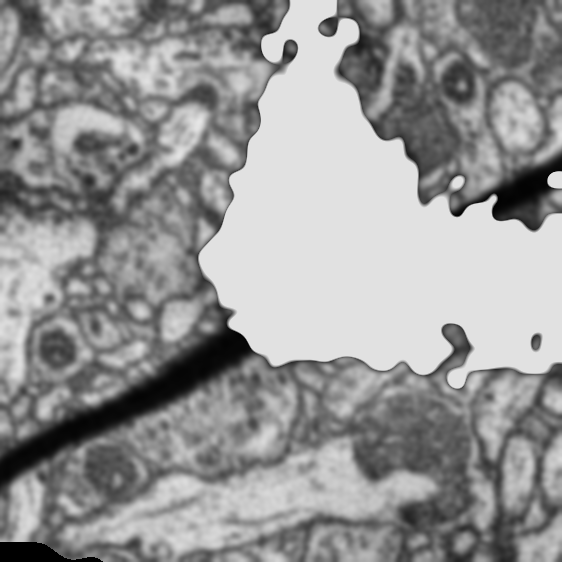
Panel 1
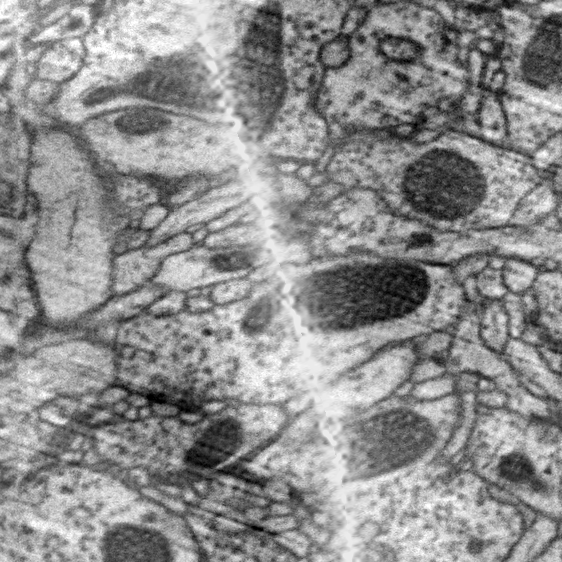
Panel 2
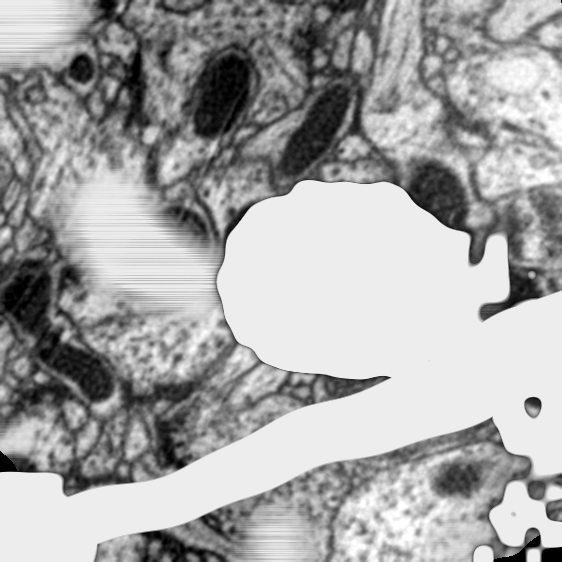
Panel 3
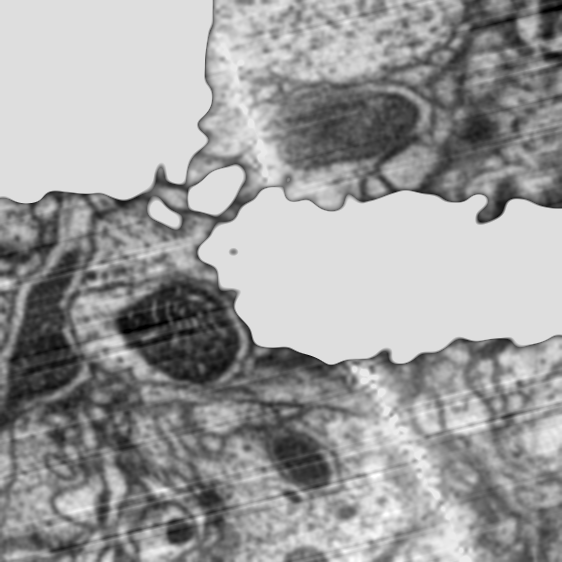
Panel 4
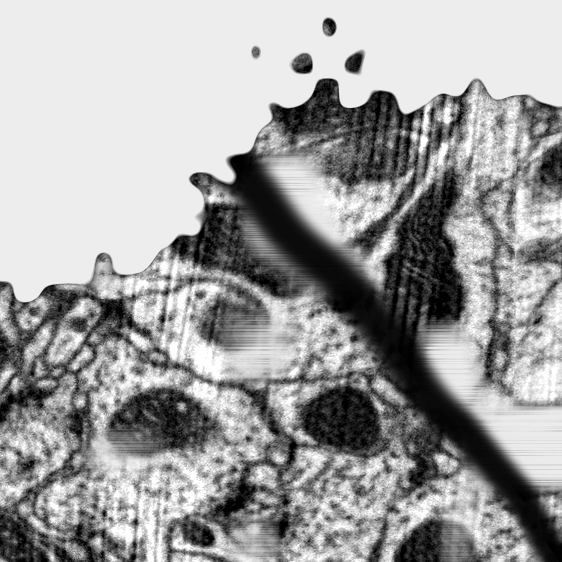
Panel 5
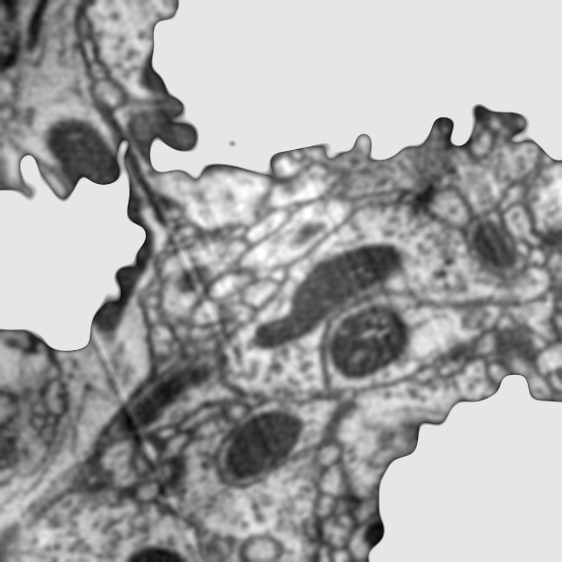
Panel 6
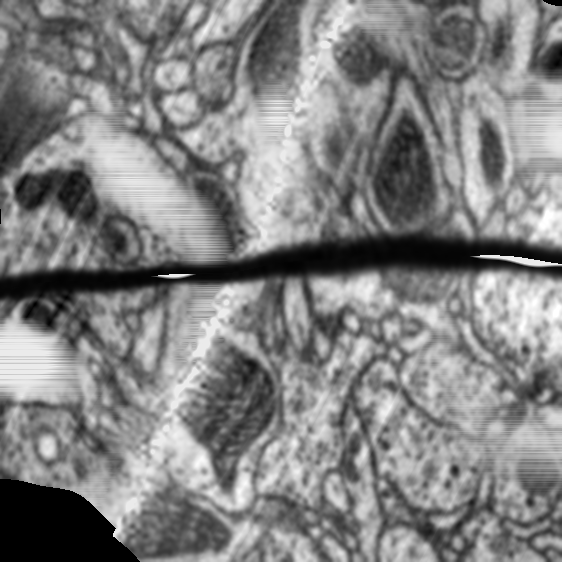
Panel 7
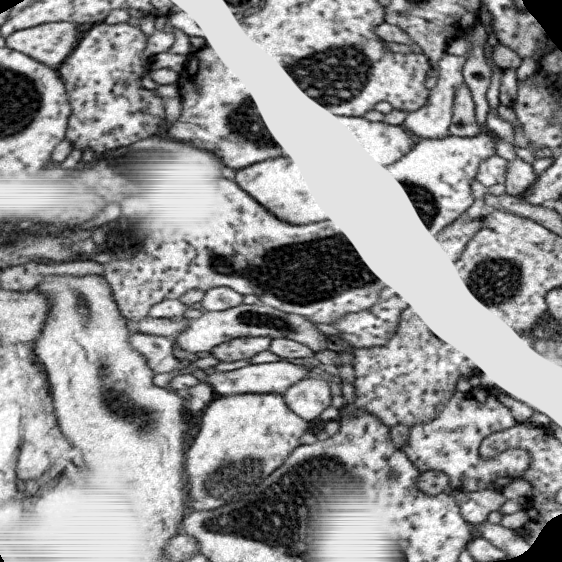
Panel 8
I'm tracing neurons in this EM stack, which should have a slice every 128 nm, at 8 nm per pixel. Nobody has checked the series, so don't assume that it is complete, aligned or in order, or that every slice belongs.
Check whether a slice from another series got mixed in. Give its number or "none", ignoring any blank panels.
1

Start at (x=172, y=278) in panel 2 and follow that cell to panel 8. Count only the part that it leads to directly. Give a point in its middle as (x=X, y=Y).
(x=257, y=320)

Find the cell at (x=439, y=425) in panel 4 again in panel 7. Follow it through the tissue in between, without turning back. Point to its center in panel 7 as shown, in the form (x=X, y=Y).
(x=181, y=107)

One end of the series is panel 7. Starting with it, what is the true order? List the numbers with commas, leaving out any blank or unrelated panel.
7, 4, 3, 6, 5, 8, 2

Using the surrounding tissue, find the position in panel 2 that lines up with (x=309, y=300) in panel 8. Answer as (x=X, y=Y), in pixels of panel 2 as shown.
(x=322, y=272)

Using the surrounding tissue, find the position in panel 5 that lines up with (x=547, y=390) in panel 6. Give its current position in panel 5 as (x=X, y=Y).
(x=31, y=376)

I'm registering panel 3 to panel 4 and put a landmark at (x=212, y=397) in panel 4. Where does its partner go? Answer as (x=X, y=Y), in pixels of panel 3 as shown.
(x=166, y=196)

